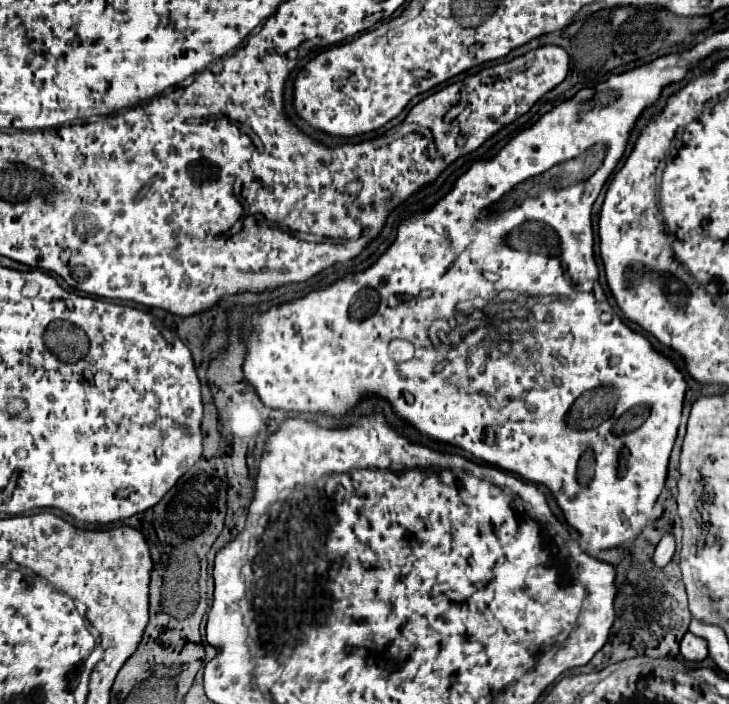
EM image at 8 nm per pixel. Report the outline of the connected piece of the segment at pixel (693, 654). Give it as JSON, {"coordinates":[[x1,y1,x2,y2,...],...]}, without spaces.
{"coordinates":[[686,633,684,639,680,641,680,653,686,661,704,661,708,657,708,647,704,639]]}

